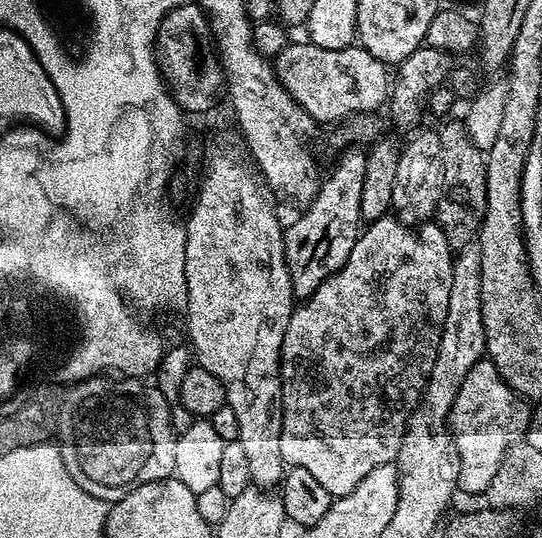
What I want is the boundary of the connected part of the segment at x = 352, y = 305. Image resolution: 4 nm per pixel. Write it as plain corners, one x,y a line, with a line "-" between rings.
387,214
373,221
359,235
356,246
352,246
352,254
348,254
345,269
332,274
332,278
328,278
311,296
305,297
295,307
292,318
288,322
288,330
284,330
284,342
278,363
278,375
282,377
280,454
283,465
311,472
320,482
320,486
328,490
331,498
352,494
352,490
356,490
356,486
360,486
361,480
369,472
376,470
376,466
393,464
397,461
406,423
414,413
414,407
422,397
422,391
426,389
432,362
436,362
444,318
448,318
448,294
452,290
453,265
452,247
440,225
436,222
423,222
417,226
407,226
393,215

